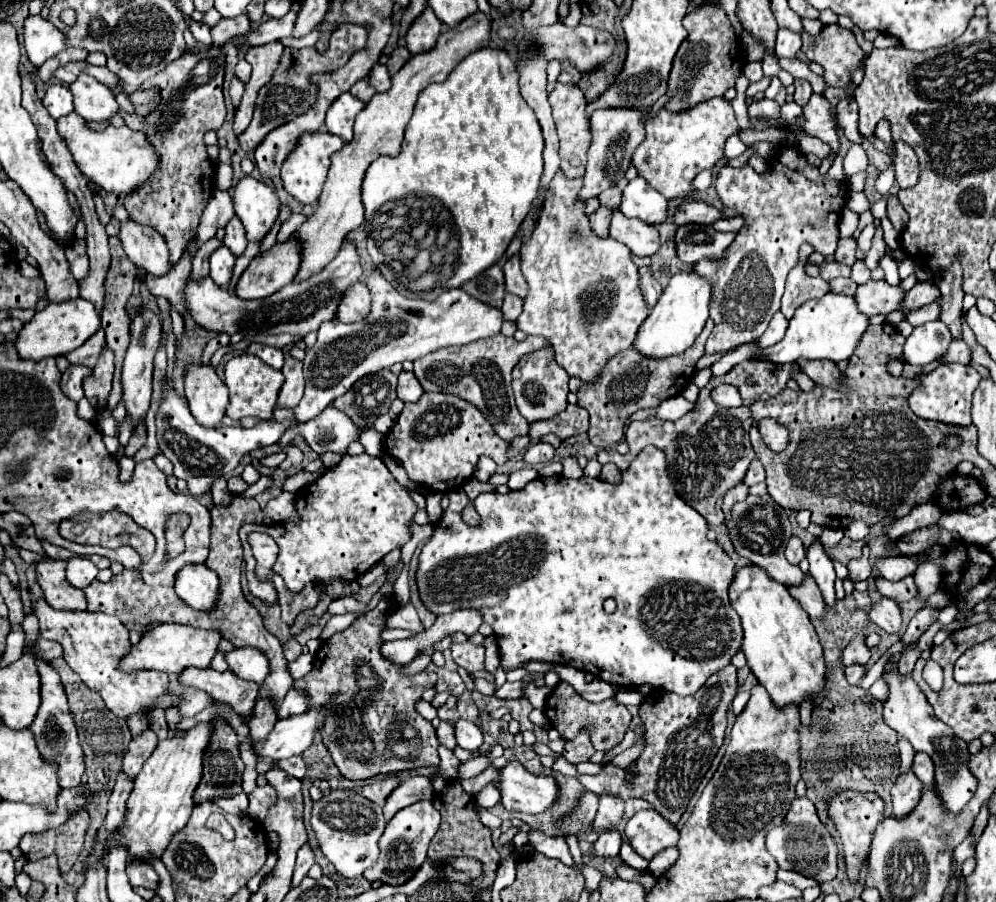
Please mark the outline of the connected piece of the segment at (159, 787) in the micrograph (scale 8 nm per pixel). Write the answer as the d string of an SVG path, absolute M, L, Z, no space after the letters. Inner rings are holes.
M207 722L193 726L183 738L173 736L173 738L167 738L167 740L159 742L157 748L153 750L151 758L145 760L143 770L135 778L135 788L133 788L133 792L129 796L129 802L127 802L127 808L129 808L127 822L121 830L121 842L129 848L131 858L149 858L149 854L161 856L165 846L169 844L171 836L177 830L181 830L185 826L185 822L189 820L189 814L195 806L193 790L197 788L197 784L201 780L201 762L203 762L205 744L209 744L209 724Z

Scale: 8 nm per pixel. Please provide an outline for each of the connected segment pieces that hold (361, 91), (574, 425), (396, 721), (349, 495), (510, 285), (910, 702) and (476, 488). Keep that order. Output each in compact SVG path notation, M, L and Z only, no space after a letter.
M363 78L361 82L357 82L353 88L351 88L351 94L355 96L355 98L359 98L361 102L369 102L371 100L371 96L375 94L375 90L369 86L369 82L367 82L367 78Z
M569 404L565 412L557 414L557 418L549 418L545 422L531 424L529 434L531 438L539 438L543 434L555 434L561 440L565 440L575 434L587 432L587 428L589 428L589 412L577 404Z
M389 596L371 612L357 616L347 630L333 634L321 644L313 660L313 670L293 684L295 688L307 690L311 706L321 706L331 696L337 698L337 712L327 718L321 734L339 772L351 780L439 764L435 728L415 710L421 694L427 688L435 688L437 676L425 670L407 678L401 666L393 666L391 662L383 666L379 652L383 624L395 608L397 600Z
M345 454L343 460L327 470L317 482L303 486L295 494L295 506L301 514L301 522L277 522L273 526L261 524L245 524L239 530L241 544L245 550L247 564L247 580L253 596L275 602L277 592L271 580L259 580L255 574L255 558L251 546L247 544L249 532L269 534L277 546L279 556L273 566L273 572L283 576L285 586L293 592L303 590L309 582L323 582L327 578L343 576L345 580L355 580L365 574L371 566L383 560L393 548L403 546L411 534L407 530L407 522L411 522L417 506L409 498L409 494L401 488L401 484L393 478L389 468L381 458L359 454Z
M511 256L505 266L503 266L503 274L505 274L505 290L511 294L517 294L521 298L525 298L527 294L527 282L523 278L521 266L519 266L519 256Z
M887 662L883 674L885 674L885 680L889 682L889 698L883 704L885 722L899 736L903 736L913 746L915 752L927 752L931 756L931 760L935 764L935 786L933 786L933 790L941 798L943 806L949 812L959 814L977 790L977 778L973 778L973 772L969 770L971 754L967 750L967 742L957 738L945 722L935 718L933 708L929 706L925 694L921 694L919 686L911 678L901 678L897 674L897 666L891 666Z
M469 478L465 484L463 484L463 490L467 492L467 496L473 501L473 499L477 498L477 494L481 494L481 492L491 492L491 490L495 490L491 484L485 484L485 482L479 482L477 478Z

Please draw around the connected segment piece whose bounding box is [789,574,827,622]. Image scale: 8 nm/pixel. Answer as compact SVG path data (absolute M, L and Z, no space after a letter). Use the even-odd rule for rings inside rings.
M809 574L805 576L805 582L803 582L801 586L789 588L789 592L791 592L791 596L793 596L795 600L801 602L801 606L805 608L805 612L809 614L809 618L811 618L813 622L815 622L815 620L823 622L823 620L825 620L825 616L827 616L827 604L825 604L825 600L823 600L817 584L813 582L813 578L811 578Z

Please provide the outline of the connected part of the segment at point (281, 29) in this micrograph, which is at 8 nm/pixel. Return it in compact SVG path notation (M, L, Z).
M291 10L281 20L269 18L263 24L259 24L257 30L251 30L251 32L239 36L237 42L245 42L245 44L251 44L251 46L259 46L259 44L267 44L267 42L273 42L273 40L289 38L293 34L295 18L297 18L297 14L291 12Z

